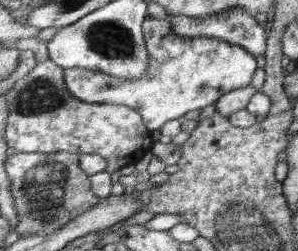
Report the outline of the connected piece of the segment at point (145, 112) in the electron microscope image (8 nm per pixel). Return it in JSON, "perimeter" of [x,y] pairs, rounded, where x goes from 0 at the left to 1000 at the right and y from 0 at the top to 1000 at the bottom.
{"perimeter":[[[497,72],[483,96],[487,167],[503,223],[503,255],[490,303],[463,319],[409,319],[372,295],[349,295],[332,279],[218,275],[221,343],[232,363],[275,406],[322,414],[383,414],[446,426],[477,462],[487,498],[507,522],[540,510],[574,478],[611,474],[617,454],[644,438],[678,438],[705,414],[721,414],[762,367],[839,343],[866,247],[826,191],[755,167],[735,151],[621,147],[584,131],[570,88],[554,76]]]}

